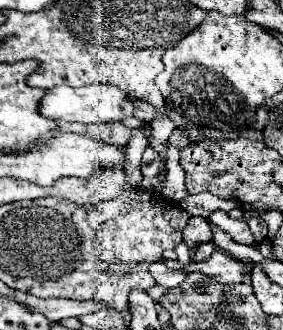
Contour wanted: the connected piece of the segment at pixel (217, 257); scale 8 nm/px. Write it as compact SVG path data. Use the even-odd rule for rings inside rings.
M214 252L208 260L202 262L190 262L182 270L184 274L200 272L204 276L214 278L220 284L232 284L232 282L242 282L242 278L250 272L252 266L244 264L242 260L234 260L226 256L224 252Z

